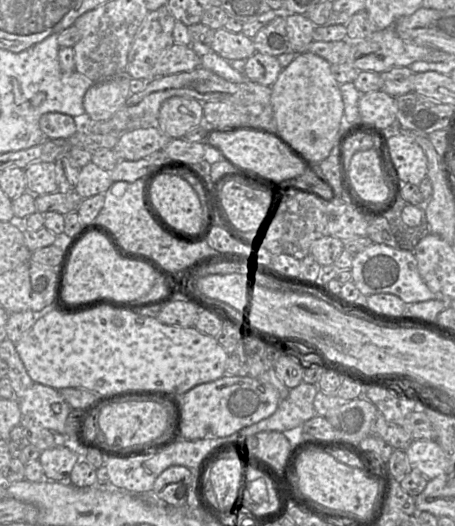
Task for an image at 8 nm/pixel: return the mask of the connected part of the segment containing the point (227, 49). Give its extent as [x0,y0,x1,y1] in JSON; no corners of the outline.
[210,28,256,61]

